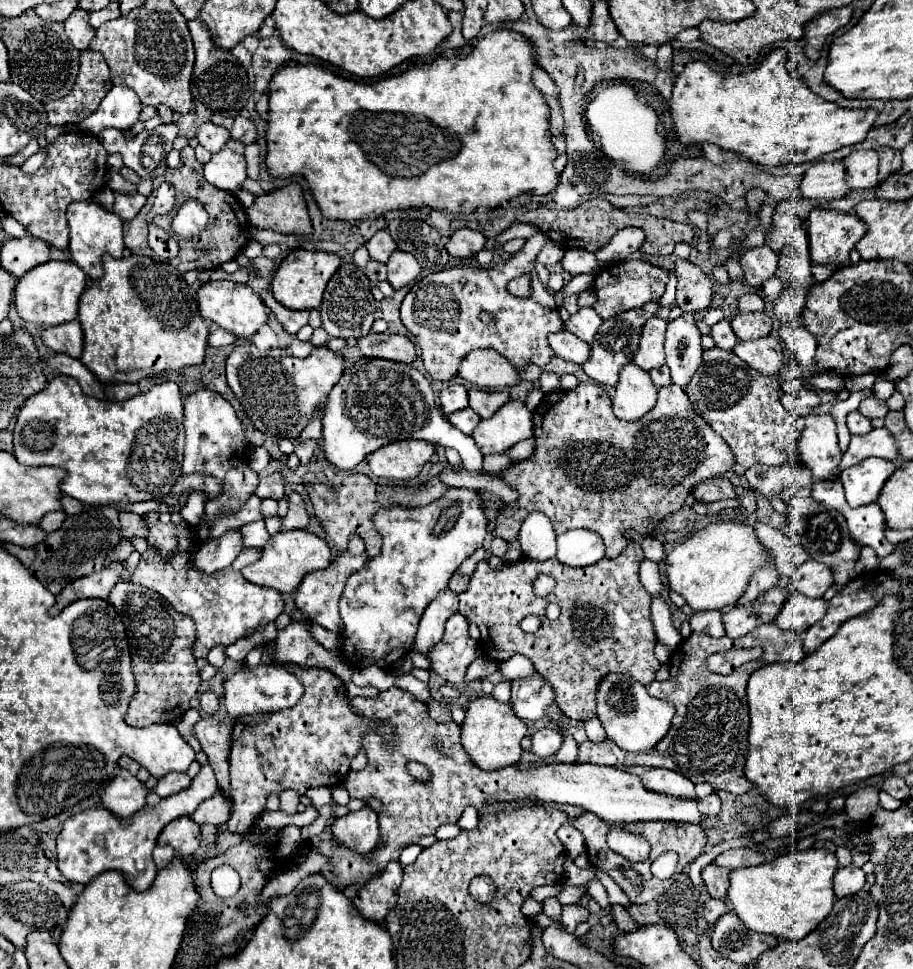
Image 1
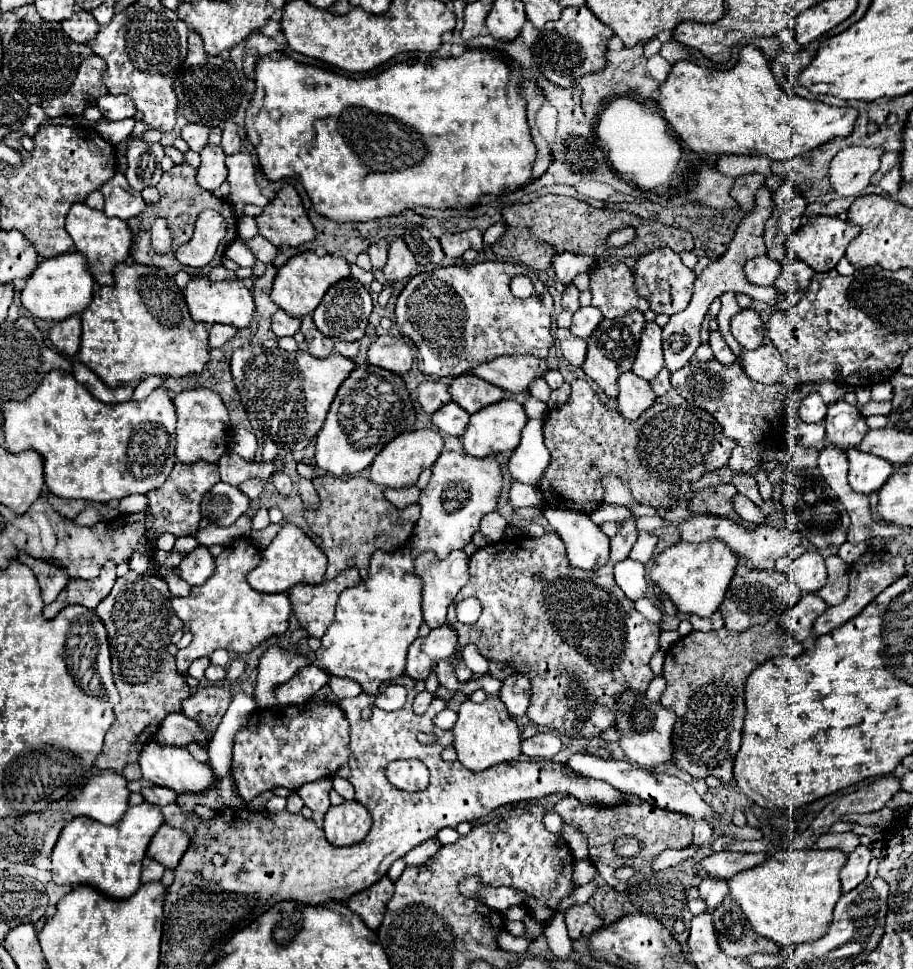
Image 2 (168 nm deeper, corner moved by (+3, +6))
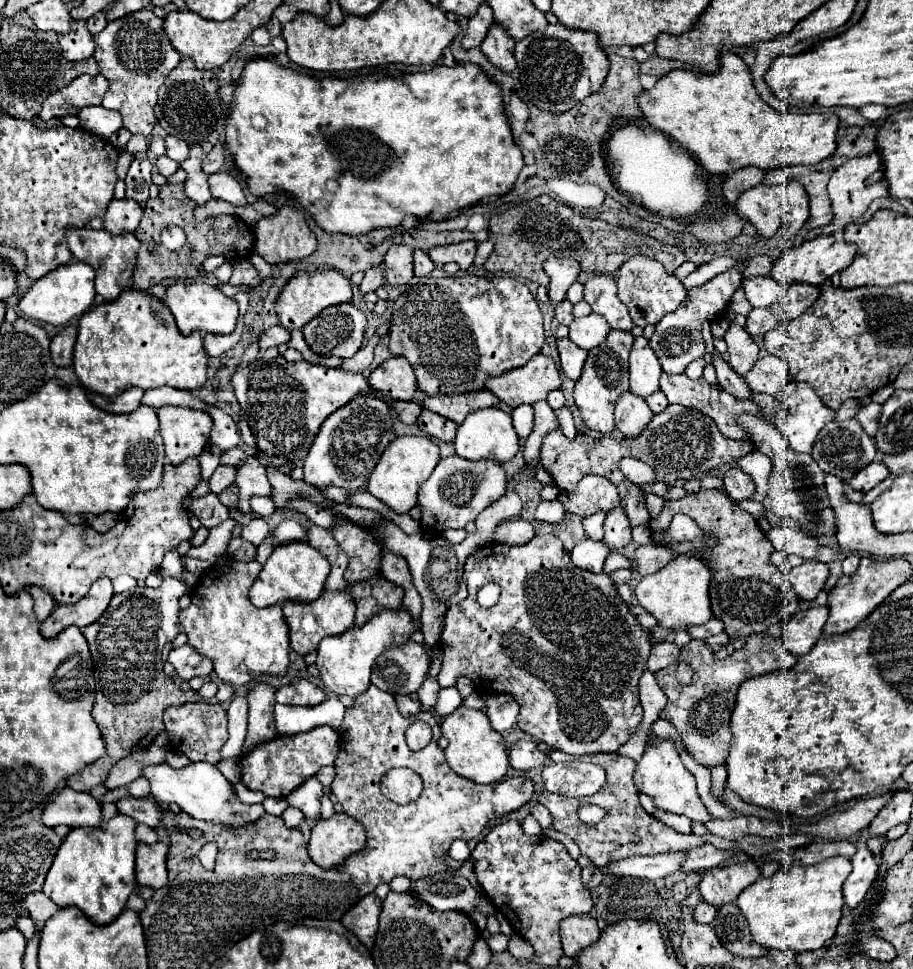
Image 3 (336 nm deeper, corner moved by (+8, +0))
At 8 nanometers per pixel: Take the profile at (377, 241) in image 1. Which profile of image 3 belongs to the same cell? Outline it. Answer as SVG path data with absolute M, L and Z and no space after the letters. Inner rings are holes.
M374 265L370 267L366 273L364 273L364 279L360 283L360 291L362 293L368 293L368 291L376 291L378 287L384 285L384 277L382 277L382 269L380 265Z

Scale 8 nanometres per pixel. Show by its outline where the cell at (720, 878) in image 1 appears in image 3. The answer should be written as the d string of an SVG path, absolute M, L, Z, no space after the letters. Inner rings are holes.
M700 901L694 909L694 917L696 917L698 923L712 923L714 915L716 915L716 907L706 903L706 901Z

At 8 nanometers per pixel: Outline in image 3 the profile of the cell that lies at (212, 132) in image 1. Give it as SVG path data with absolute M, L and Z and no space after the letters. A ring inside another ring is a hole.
M168 135L166 137L166 155L178 163L184 163L186 157L190 153L190 145L180 139L180 137L174 137L174 135Z

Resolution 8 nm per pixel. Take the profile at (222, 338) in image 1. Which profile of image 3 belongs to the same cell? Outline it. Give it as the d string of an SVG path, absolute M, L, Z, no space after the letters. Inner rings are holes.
M244 319L238 321L236 329L234 329L230 335L212 335L212 333L206 333L206 335L204 335L204 349L206 349L206 353L208 353L210 357L218 357L218 355L222 355L224 351L232 349L232 347L238 343L240 335L242 335L242 327L244 327Z

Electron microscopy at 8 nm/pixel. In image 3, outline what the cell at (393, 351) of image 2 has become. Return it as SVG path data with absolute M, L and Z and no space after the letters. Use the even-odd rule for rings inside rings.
M390 357L378 365L368 377L372 389L382 391L392 399L410 401L416 391L416 377L406 357Z

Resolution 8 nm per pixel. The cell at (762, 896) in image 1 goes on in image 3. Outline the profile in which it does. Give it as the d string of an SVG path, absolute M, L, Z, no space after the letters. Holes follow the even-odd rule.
M830 857L808 867L782 867L772 877L760 877L746 887L736 905L750 925L756 943L768 949L790 949L794 953L824 947L834 935L842 917L842 883L852 865L846 857Z

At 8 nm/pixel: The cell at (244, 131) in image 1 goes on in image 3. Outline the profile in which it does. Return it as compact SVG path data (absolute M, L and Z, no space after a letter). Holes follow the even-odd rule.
M216 143L214 149L208 153L208 157L204 159L204 171L208 175L212 175L212 173L220 171L222 165L224 165L224 145L222 143Z

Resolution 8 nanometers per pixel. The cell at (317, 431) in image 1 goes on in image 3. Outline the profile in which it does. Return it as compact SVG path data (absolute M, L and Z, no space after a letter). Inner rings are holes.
M218 465L216 471L210 477L210 491L212 493L222 493L226 487L234 485L234 481L236 481L236 467Z

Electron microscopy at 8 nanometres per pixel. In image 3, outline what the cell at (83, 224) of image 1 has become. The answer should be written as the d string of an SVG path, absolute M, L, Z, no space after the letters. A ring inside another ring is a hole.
M68 227L66 229L66 241L68 247L72 251L72 255L84 263L90 263L96 271L96 293L100 293L106 301L116 299L126 287L128 287L128 279L132 277L134 265L136 265L136 253L140 247L140 241L136 239L134 233L120 233L120 235L112 235L104 229L96 231L96 229L88 229L88 227Z

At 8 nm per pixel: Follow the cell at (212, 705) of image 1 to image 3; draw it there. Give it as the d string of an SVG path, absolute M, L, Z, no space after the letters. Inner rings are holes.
M184 703L180 707L168 707L164 713L164 729L170 735L172 749L182 751L190 757L190 761L208 761L218 763L220 759L220 745L228 739L226 733L226 721L228 713L220 703Z

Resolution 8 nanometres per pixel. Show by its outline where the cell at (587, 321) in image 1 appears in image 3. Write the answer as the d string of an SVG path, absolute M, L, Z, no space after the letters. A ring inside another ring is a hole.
M590 313L590 315L574 319L570 323L570 335L568 337L572 339L572 343L576 343L578 347L588 351L588 349L600 345L604 341L604 337L608 335L608 331L610 331L610 325L604 321L604 317Z

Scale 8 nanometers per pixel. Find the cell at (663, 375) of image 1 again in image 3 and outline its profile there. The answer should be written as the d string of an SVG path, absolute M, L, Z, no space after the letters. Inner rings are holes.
M660 391L652 393L652 395L646 399L646 403L650 405L650 409L652 409L654 413L660 413L662 409L666 409L666 407L668 407L668 399L666 399L666 395L664 395L664 393L660 393Z

